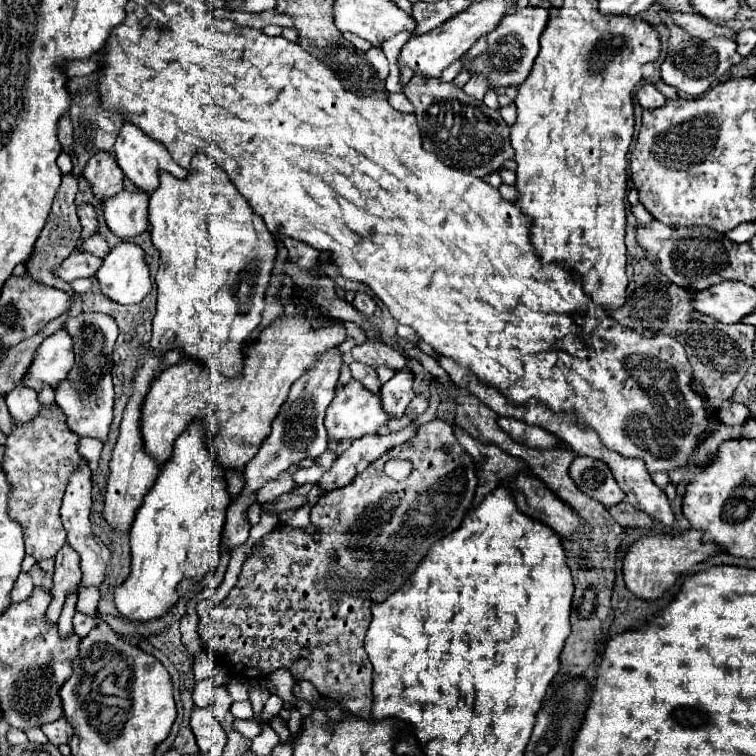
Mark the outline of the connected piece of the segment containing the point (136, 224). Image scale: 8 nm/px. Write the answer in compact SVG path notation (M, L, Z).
M136 189L132 193L120 191L120 195L104 203L102 217L106 227L120 239L132 239L148 227L148 193Z

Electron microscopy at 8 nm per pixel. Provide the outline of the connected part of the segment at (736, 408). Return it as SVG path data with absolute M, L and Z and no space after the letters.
M726 403L718 409L718 419L724 423L724 425L744 425L746 419L748 419L748 409L742 405L742 403L730 403L730 407L726 409Z

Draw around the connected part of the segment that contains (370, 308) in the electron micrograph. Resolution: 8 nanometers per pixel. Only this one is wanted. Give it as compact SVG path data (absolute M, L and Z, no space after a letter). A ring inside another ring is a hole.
M356 293L352 305L354 305L362 315L366 315L366 317L372 317L372 315L374 315L374 309L376 309L376 303L374 303L374 299L372 299L368 293Z

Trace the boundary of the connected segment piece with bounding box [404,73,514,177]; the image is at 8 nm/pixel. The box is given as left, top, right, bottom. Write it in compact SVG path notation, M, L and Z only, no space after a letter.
M416 73L404 87L404 93L416 107L424 149L438 155L448 167L474 177L486 177L498 171L506 159L514 159L508 125L500 113L486 107L482 101L468 97L454 83L444 83L438 77Z

